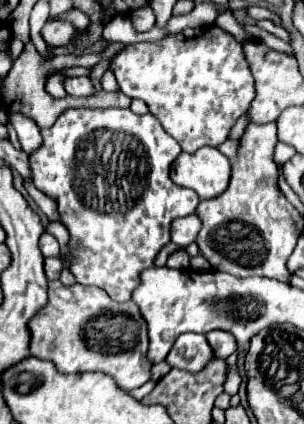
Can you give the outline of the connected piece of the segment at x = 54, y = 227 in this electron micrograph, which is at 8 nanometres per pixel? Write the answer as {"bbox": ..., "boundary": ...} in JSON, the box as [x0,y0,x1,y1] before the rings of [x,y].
{"bbox":[45,221,69,259],"boundary":[[[49,221],[47,227],[45,227],[47,233],[53,233],[53,237],[59,239],[59,245],[61,245],[61,257],[65,259],[65,243],[67,243],[67,237],[69,233],[65,231],[65,227],[59,223],[59,221]]]}

